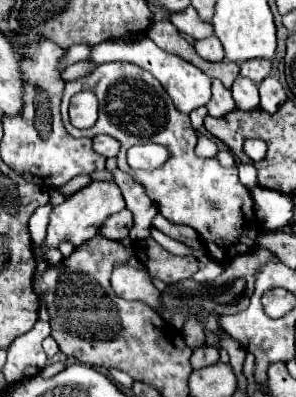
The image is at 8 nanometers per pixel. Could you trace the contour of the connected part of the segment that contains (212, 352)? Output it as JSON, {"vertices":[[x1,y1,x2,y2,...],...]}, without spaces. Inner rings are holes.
{"vertices":[[199,347,193,351,191,355,191,365,193,369,201,369,201,367,209,367,209,365,215,365,219,361,219,351,215,347]]}

